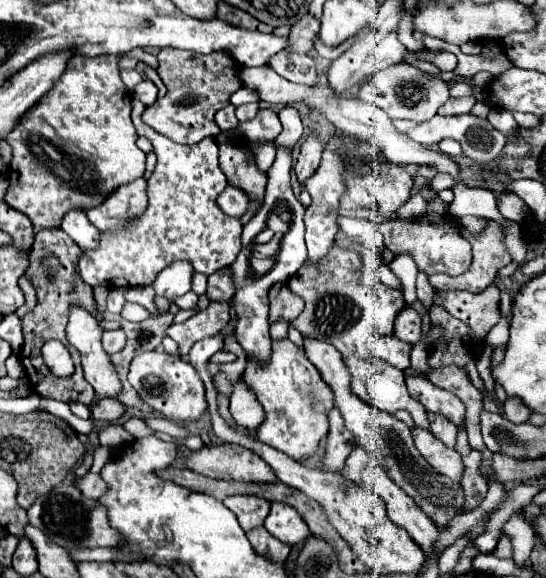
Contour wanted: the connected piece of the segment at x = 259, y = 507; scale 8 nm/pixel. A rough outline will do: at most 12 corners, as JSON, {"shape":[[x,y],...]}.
{"shape":[[231,495],[223,503],[245,531],[261,527],[271,509],[267,499]]}

